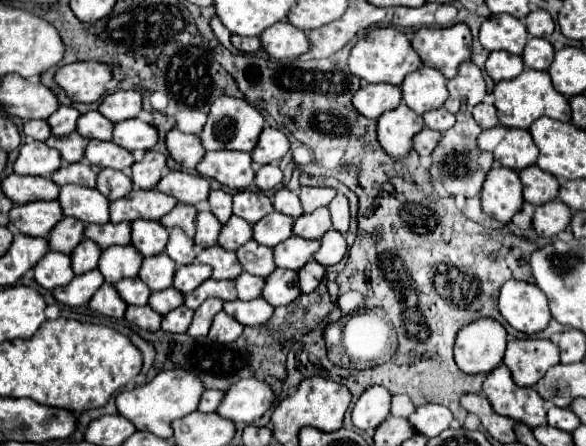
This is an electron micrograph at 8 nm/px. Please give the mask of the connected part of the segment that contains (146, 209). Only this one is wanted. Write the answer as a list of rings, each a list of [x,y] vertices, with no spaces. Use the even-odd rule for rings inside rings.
[[[133,189],[127,197],[117,199],[109,205],[109,221],[121,223],[121,221],[135,221],[135,219],[153,219],[159,221],[163,215],[167,215],[177,201],[165,193],[157,193],[155,189],[143,191]]]

